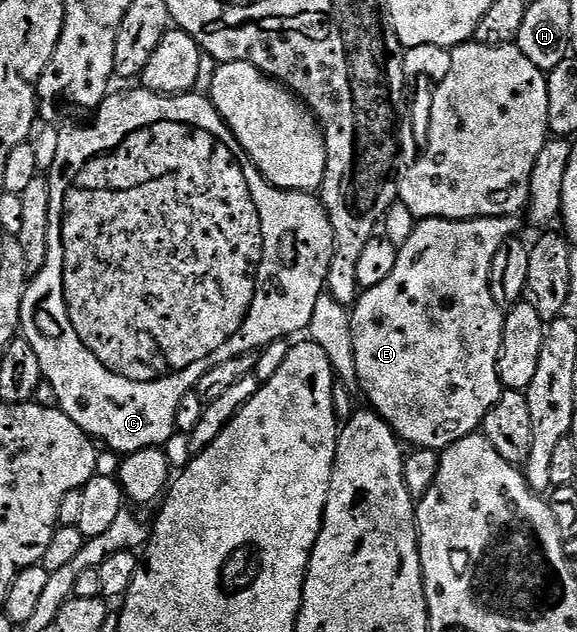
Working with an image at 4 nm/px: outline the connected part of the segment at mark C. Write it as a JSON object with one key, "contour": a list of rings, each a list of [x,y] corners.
{"contour":[[[65,131],[58,138],[58,149],[55,152],[53,168],[47,172],[49,189],[51,190],[51,202],[49,203],[49,233],[47,234],[47,262],[43,262],[43,270],[30,279],[23,298],[23,310],[21,311],[20,335],[31,344],[39,358],[39,366],[42,368],[44,380],[55,386],[55,394],[59,394],[61,411],[67,413],[74,422],[90,437],[98,441],[106,440],[108,447],[118,454],[130,454],[142,451],[144,448],[156,448],[168,445],[169,439],[175,435],[174,424],[176,422],[176,408],[180,399],[188,392],[194,391],[193,380],[203,378],[207,370],[219,366],[219,362],[227,362],[227,358],[235,358],[244,352],[255,352],[265,345],[293,338],[296,332],[304,333],[312,320],[312,312],[322,293],[326,291],[325,279],[329,273],[329,264],[333,260],[333,231],[329,221],[329,213],[325,205],[316,195],[308,192],[290,192],[287,188],[274,188],[266,180],[265,176],[253,163],[252,158],[241,150],[237,153],[237,168],[249,187],[249,196],[257,207],[255,220],[261,230],[261,247],[259,249],[259,263],[257,264],[257,289],[255,298],[251,302],[251,310],[235,338],[223,345],[216,355],[204,359],[204,364],[194,365],[190,373],[184,372],[174,380],[162,384],[129,384],[129,380],[117,380],[117,376],[109,376],[105,367],[89,356],[88,352],[78,343],[77,336],[69,327],[66,320],[65,307],[61,300],[61,244],[58,243],[58,217],[61,211],[62,193],[67,185],[67,172],[65,172],[65,158],[67,158],[67,146],[69,138]]]}

